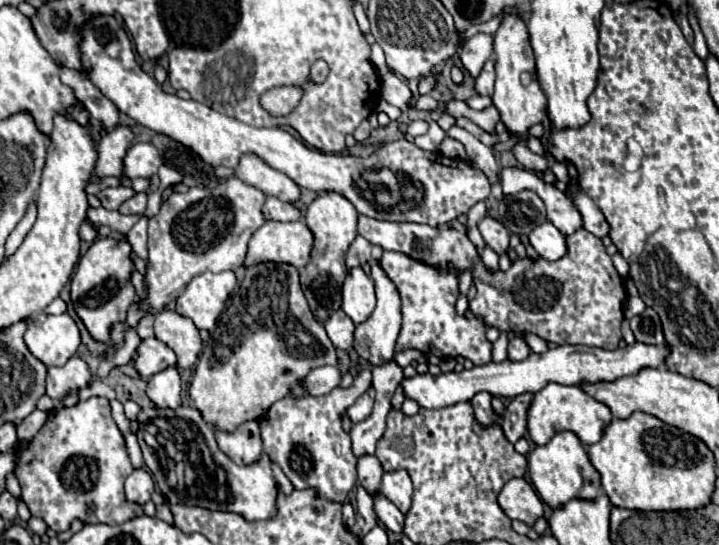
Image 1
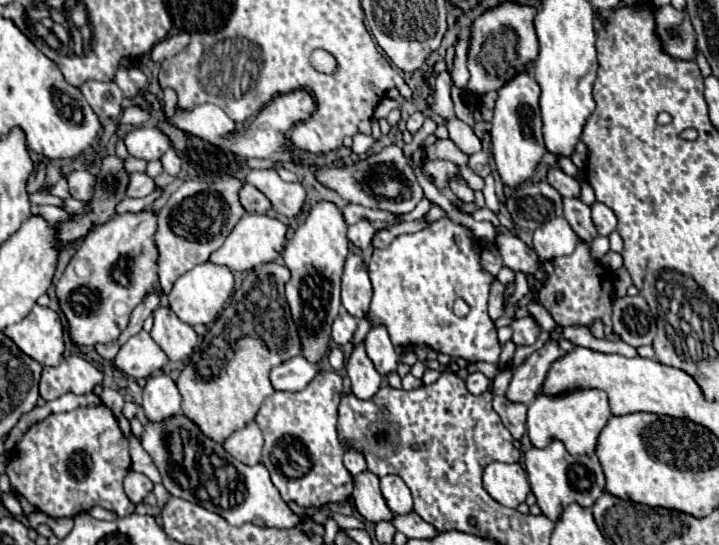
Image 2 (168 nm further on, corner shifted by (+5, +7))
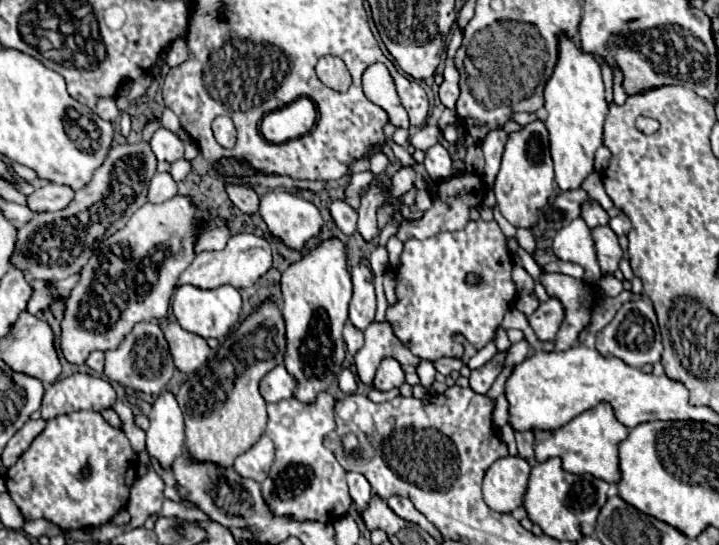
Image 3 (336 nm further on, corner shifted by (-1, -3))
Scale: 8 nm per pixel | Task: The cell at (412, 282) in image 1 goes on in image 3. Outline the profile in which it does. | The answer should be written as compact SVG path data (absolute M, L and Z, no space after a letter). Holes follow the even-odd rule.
M495 220L491 222L469 222L465 230L459 232L441 232L437 236L431 236L427 240L407 240L401 264L397 268L397 304L387 308L387 320L393 324L395 334L401 342L409 344L409 350L423 360L439 360L443 356L449 358L461 358L463 346L455 342L455 336L465 336L477 350L481 350L493 336L497 326L501 324L505 312L513 306L517 298L517 288L511 278L513 270L513 258L507 250L505 236ZM475 272L481 276L481 284L467 286L465 274Z

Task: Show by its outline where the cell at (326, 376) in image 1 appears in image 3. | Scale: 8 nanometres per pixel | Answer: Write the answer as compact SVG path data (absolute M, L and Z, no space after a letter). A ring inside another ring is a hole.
M275 366L259 382L259 392L265 398L265 402L279 402L279 400L285 400L285 398L293 396L293 392L295 392L295 380L285 370L285 366Z

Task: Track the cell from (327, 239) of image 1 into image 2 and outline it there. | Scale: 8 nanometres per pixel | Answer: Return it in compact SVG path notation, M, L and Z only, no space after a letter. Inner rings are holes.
M321 200L309 210L305 222L295 230L295 236L289 240L283 252L283 260L291 270L291 280L285 286L285 296L301 334L303 356L315 364L319 364L319 360L327 354L331 324L341 308L339 286L347 250L347 224L345 218L341 218L341 210L333 202Z

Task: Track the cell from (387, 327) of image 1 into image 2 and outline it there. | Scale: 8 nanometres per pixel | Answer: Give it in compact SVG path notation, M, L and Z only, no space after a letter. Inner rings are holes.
M377 324L371 326L371 330L367 332L367 338L365 338L365 348L367 348L367 356L371 358L371 362L375 364L377 372L381 376L395 372L399 356L395 352L395 348L391 346L389 332L385 330L385 326L377 326Z

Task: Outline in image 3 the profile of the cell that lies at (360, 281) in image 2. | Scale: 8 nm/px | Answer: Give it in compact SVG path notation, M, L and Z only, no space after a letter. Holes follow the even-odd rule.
M355 264L351 268L351 282L353 282L353 298L349 304L349 322L365 330L377 310L377 300L375 300L375 290L373 290L373 272L365 264Z

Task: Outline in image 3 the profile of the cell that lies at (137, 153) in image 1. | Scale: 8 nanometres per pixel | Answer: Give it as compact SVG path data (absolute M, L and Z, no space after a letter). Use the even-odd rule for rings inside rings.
M159 128L153 138L151 138L151 148L157 156L157 160L167 160L167 162L175 162L183 158L183 142L167 128Z

